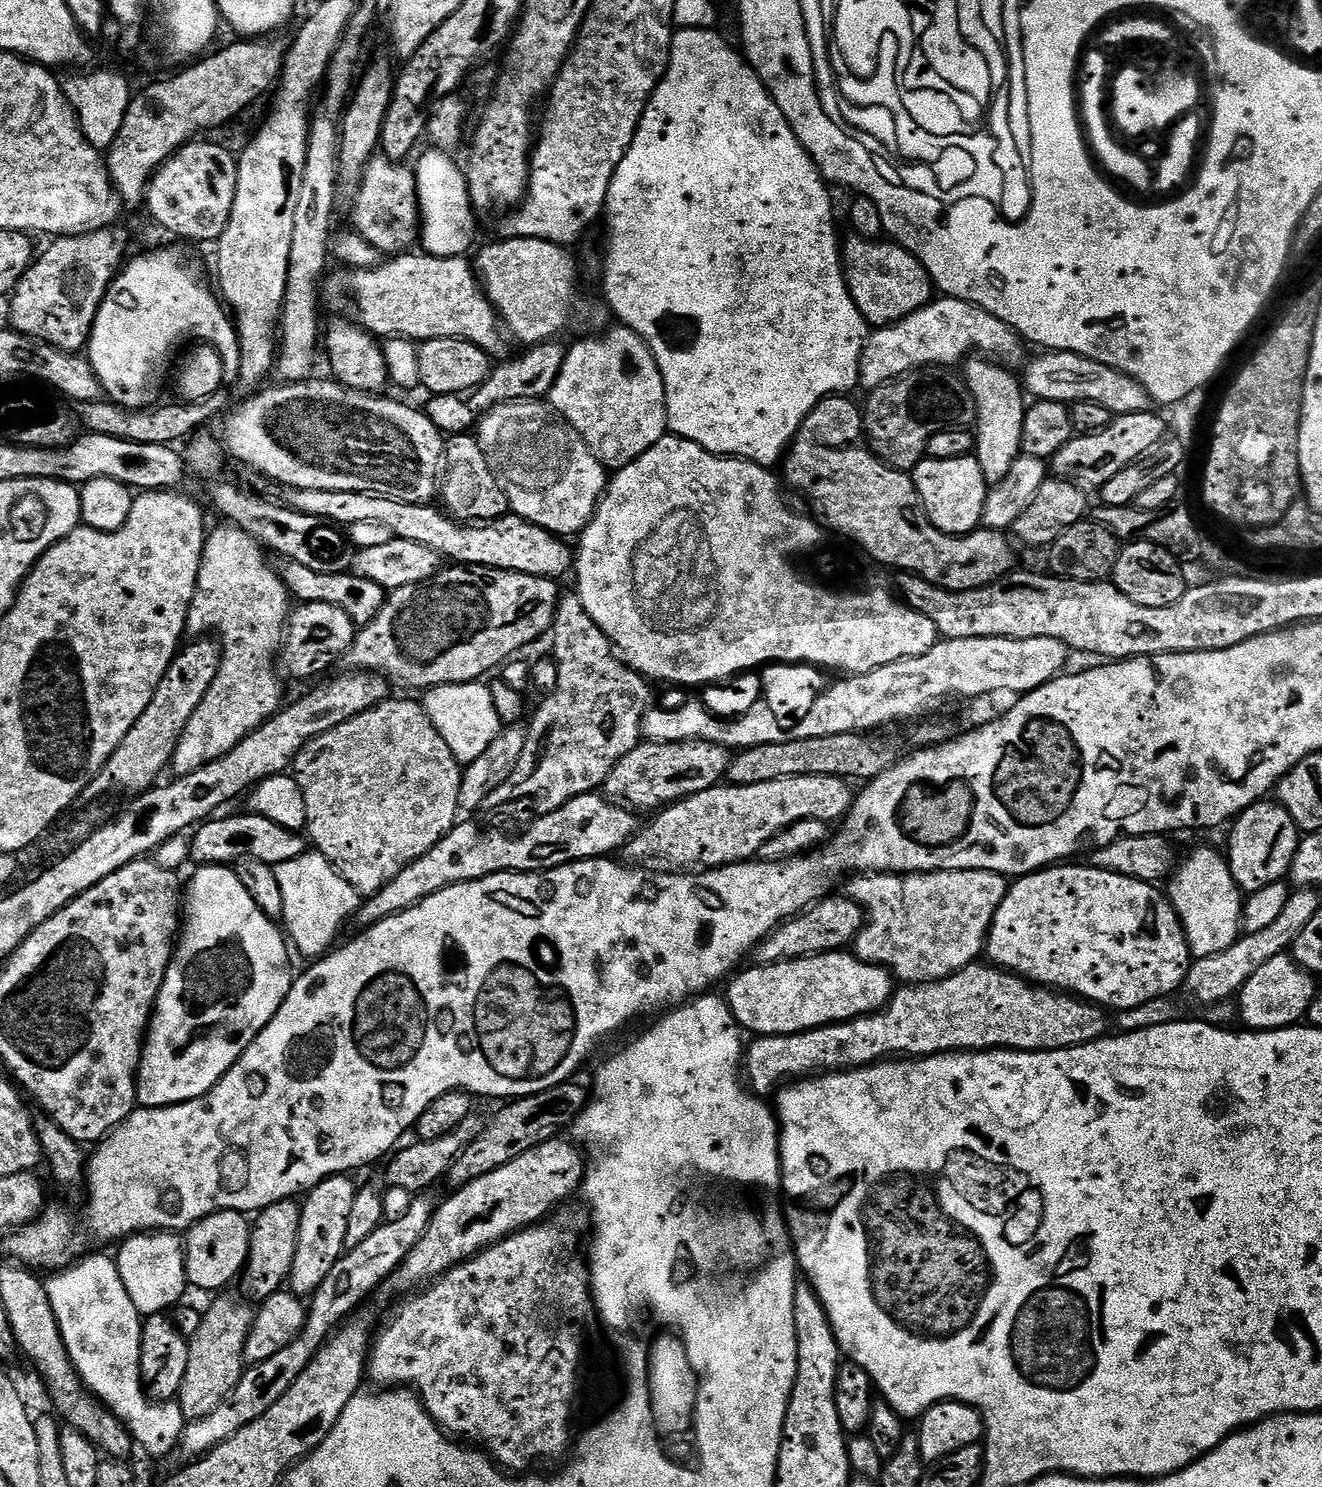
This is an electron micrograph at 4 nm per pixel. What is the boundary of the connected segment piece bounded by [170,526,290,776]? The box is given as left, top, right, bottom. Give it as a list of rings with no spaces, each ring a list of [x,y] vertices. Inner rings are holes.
[[[224,527],[207,533],[187,626],[196,638],[217,632],[212,634],[218,637],[220,669],[174,750],[170,768],[176,776],[190,774],[234,750],[285,703],[285,681],[276,667],[290,615],[290,593],[279,571],[268,565],[261,544],[238,527]]]

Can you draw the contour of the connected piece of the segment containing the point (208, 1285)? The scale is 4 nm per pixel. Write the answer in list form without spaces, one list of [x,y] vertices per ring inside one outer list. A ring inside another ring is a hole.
[[[216,1212],[193,1224],[186,1232],[184,1265],[189,1285],[204,1292],[219,1293],[245,1269],[251,1246],[252,1224],[242,1212]]]

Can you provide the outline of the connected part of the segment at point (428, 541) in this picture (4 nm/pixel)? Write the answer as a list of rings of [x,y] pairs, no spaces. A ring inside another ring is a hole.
[[[295,489],[291,493],[291,507],[302,514],[312,515],[320,522],[331,522],[336,526],[347,526],[358,522],[374,522],[378,526],[386,526],[386,530],[392,532],[393,537],[398,540],[409,540],[418,542],[422,546],[430,546],[445,561],[455,562],[460,566],[475,566],[478,568],[501,568],[511,572],[530,574],[538,578],[559,581],[573,571],[574,548],[567,539],[561,538],[554,532],[547,532],[542,526],[534,526],[528,520],[515,514],[501,516],[498,520],[480,522],[473,526],[468,522],[453,520],[439,507],[432,508],[431,503],[411,504],[410,502],[398,502],[394,498],[376,496],[372,492],[351,492],[350,490],[302,490]]]

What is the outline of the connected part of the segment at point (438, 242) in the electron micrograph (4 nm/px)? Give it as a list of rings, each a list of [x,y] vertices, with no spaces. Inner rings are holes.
[[[428,150],[428,153],[421,158],[417,164],[414,164],[414,171],[416,173],[416,201],[420,204],[420,235],[418,237],[419,243],[424,244],[423,251],[429,256],[464,256],[465,254],[471,253],[473,251],[472,243],[476,240],[476,219],[478,219],[477,213],[472,207],[472,199],[468,196],[468,178],[467,175],[462,171],[458,165],[452,161],[453,157],[446,152],[438,152],[435,150]]]

